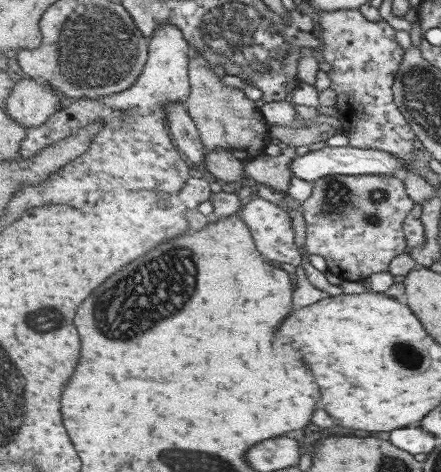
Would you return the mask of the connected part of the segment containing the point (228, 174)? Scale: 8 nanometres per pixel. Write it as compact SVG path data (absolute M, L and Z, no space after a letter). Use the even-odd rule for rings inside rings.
M220 147L216 151L209 151L204 159L208 172L212 173L216 179L230 183L244 181L244 175L247 175L245 162L245 159L238 159L230 151Z

